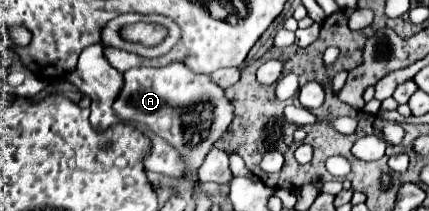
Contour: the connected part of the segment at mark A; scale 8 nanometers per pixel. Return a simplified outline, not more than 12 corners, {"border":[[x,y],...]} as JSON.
{"border":[[126,71],[114,101],[200,169],[232,121],[208,75]]}

